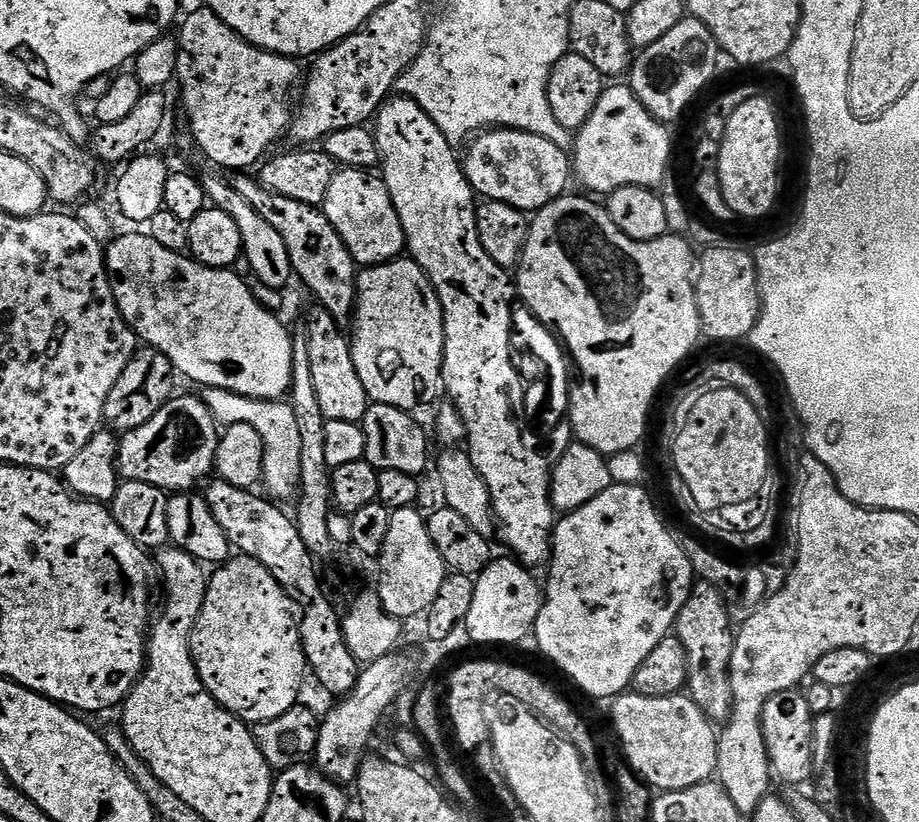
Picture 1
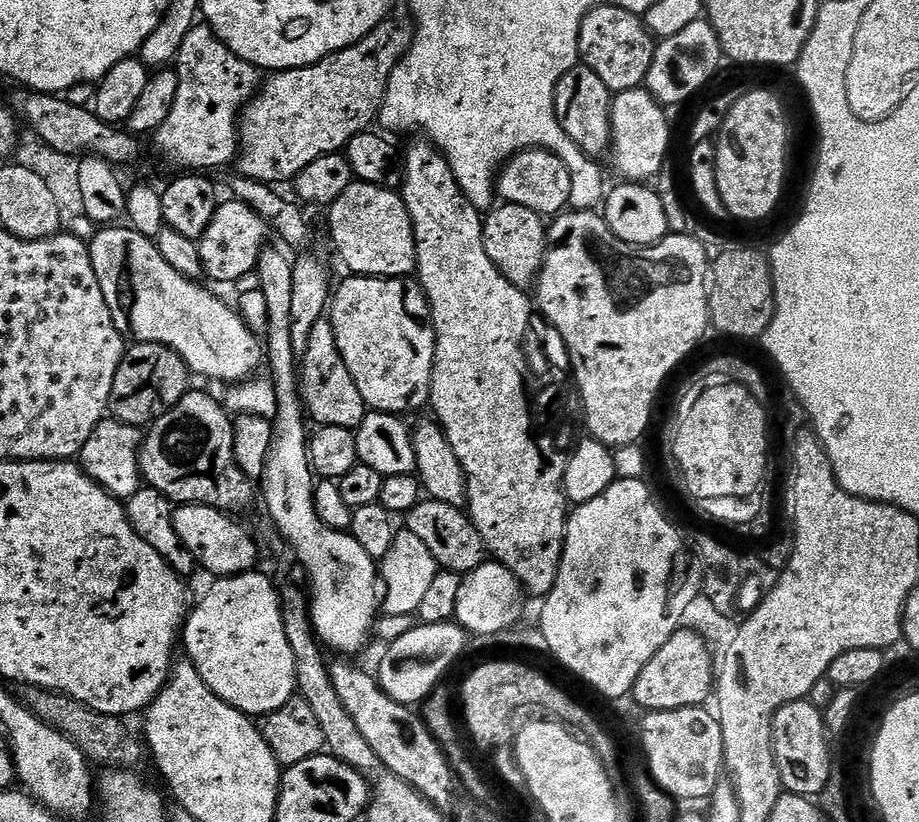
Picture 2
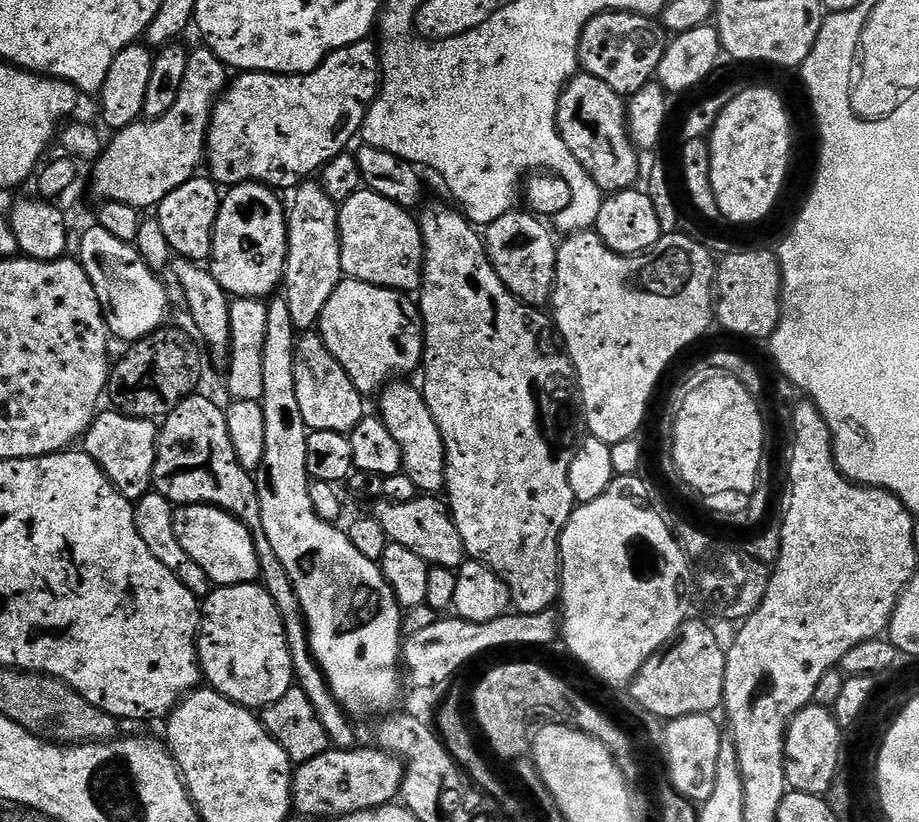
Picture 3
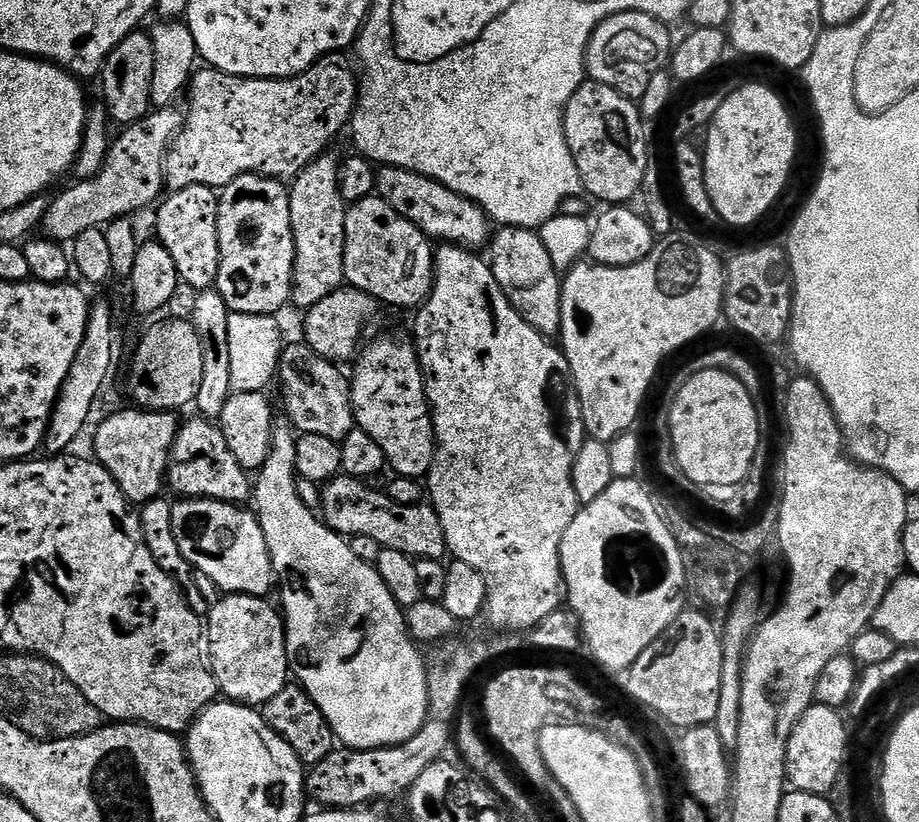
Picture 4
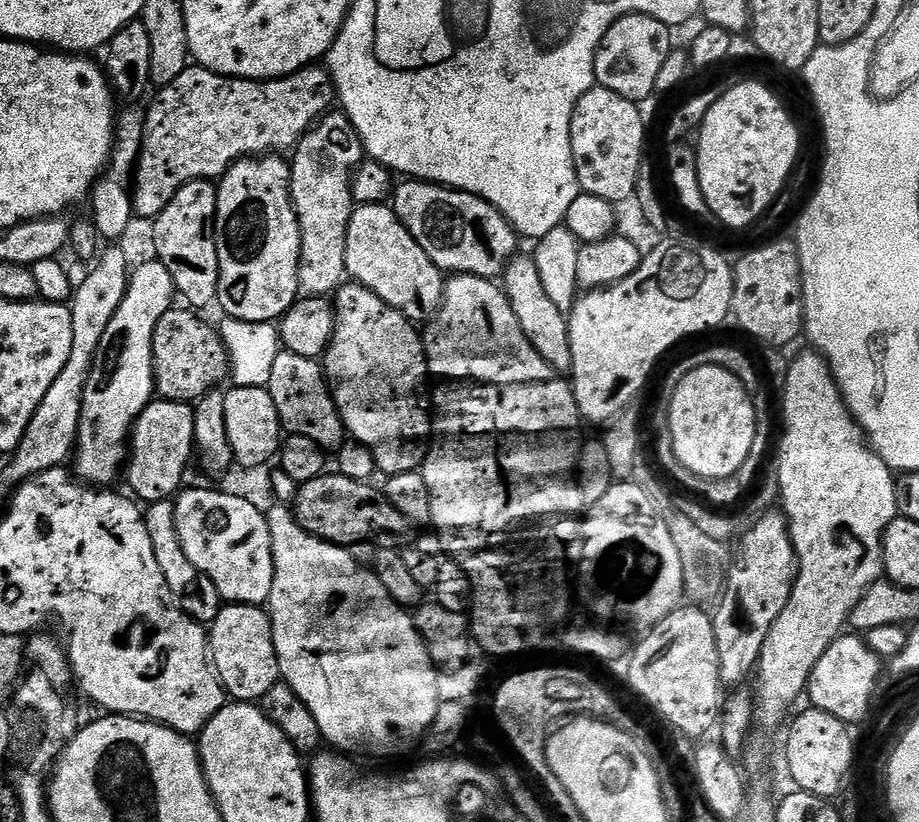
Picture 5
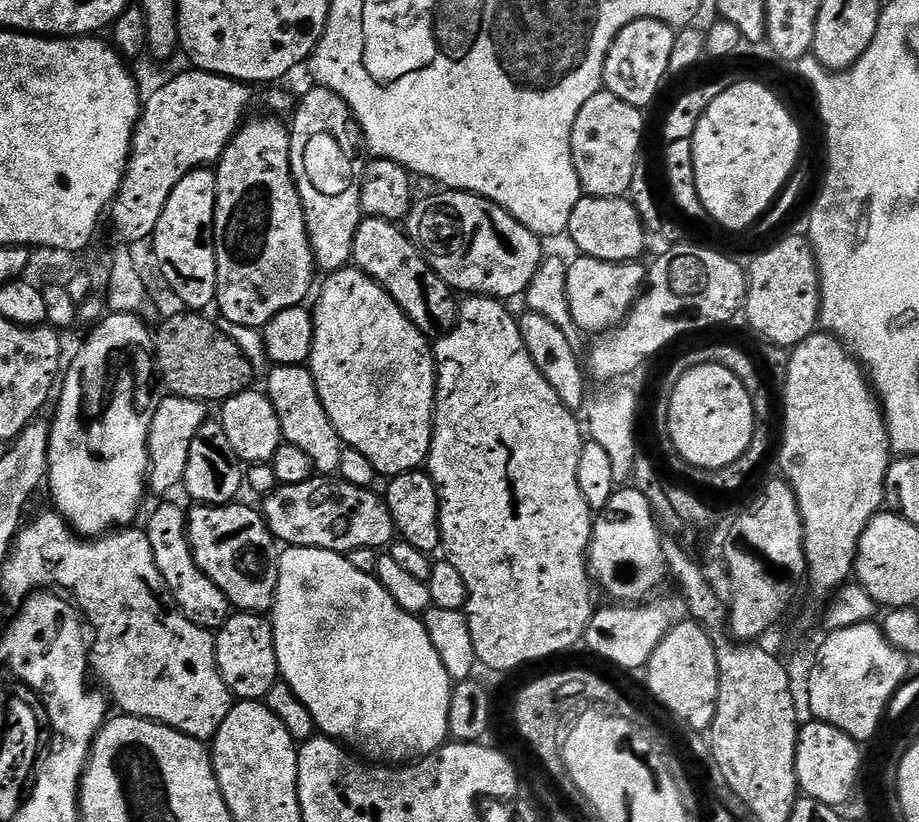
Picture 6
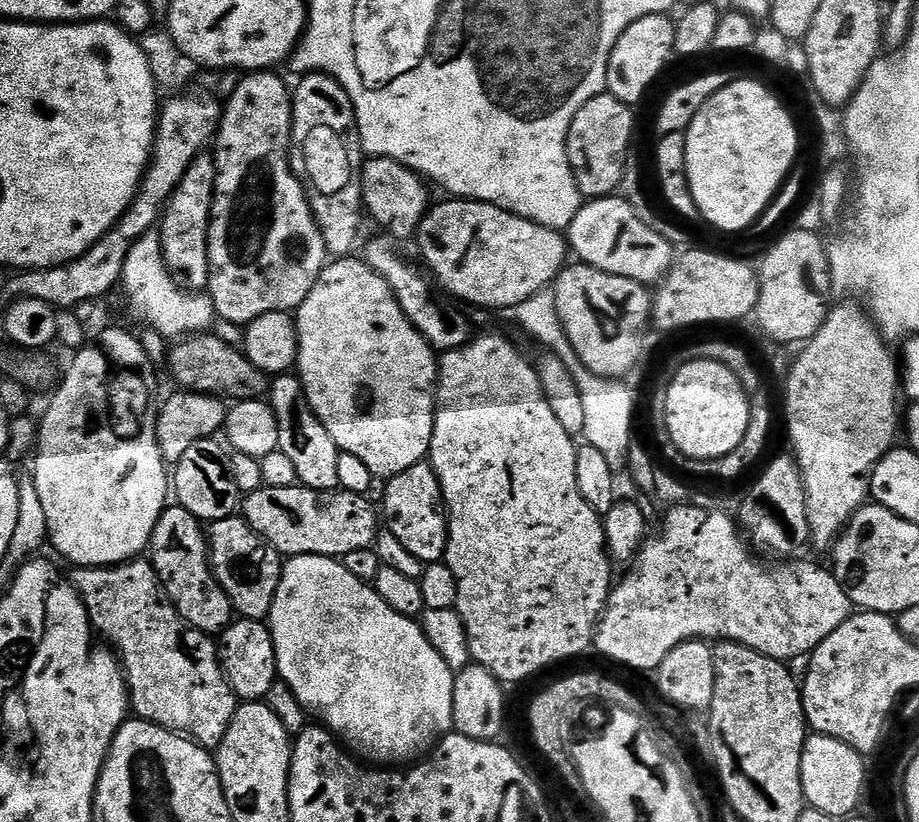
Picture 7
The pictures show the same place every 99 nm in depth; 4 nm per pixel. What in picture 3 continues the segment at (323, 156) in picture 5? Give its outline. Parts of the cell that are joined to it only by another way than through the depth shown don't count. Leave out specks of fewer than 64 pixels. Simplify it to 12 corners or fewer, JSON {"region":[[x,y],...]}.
{"region":[[318,182],[287,205],[283,299],[312,330],[345,279],[340,209]]}

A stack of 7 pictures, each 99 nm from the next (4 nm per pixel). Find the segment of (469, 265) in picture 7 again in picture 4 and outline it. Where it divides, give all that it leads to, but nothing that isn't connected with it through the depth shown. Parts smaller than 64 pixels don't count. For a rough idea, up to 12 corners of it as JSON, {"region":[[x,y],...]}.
{"region":[[381,167],[375,195],[433,241],[489,243],[488,215],[445,184]]}

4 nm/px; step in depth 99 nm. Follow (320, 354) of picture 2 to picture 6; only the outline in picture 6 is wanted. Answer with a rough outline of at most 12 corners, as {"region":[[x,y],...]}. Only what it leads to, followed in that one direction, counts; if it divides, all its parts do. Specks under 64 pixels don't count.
{"region":[[271,369],[266,395],[283,443],[315,471],[340,463],[312,369]]}

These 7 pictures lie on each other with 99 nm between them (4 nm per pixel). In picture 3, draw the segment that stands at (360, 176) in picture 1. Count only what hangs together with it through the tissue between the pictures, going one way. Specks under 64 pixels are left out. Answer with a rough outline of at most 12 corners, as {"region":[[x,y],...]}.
{"region":[[361,190],[339,205],[349,280],[416,294],[417,217]]}

